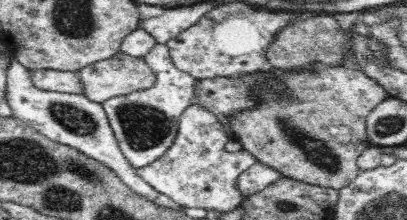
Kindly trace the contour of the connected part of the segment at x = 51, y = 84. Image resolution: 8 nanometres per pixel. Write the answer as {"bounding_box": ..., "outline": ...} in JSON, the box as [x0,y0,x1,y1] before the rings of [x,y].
{"bounding_box":[29,69,81,94],"outline":[[[37,69],[29,72],[32,85],[48,91],[81,94],[78,71],[65,72],[55,69]]]}

